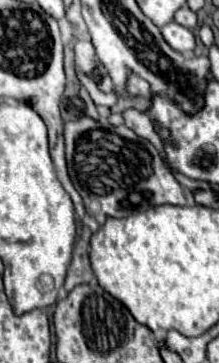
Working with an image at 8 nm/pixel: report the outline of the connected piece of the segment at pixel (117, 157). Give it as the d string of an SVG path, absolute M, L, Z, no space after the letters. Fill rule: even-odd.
M81 116L65 122L63 136L71 182L81 194L87 214L99 224L103 224L107 216L121 218L159 204L185 206L185 194L175 176L163 164L157 148L149 140L139 138L125 124L103 126L89 116Z

